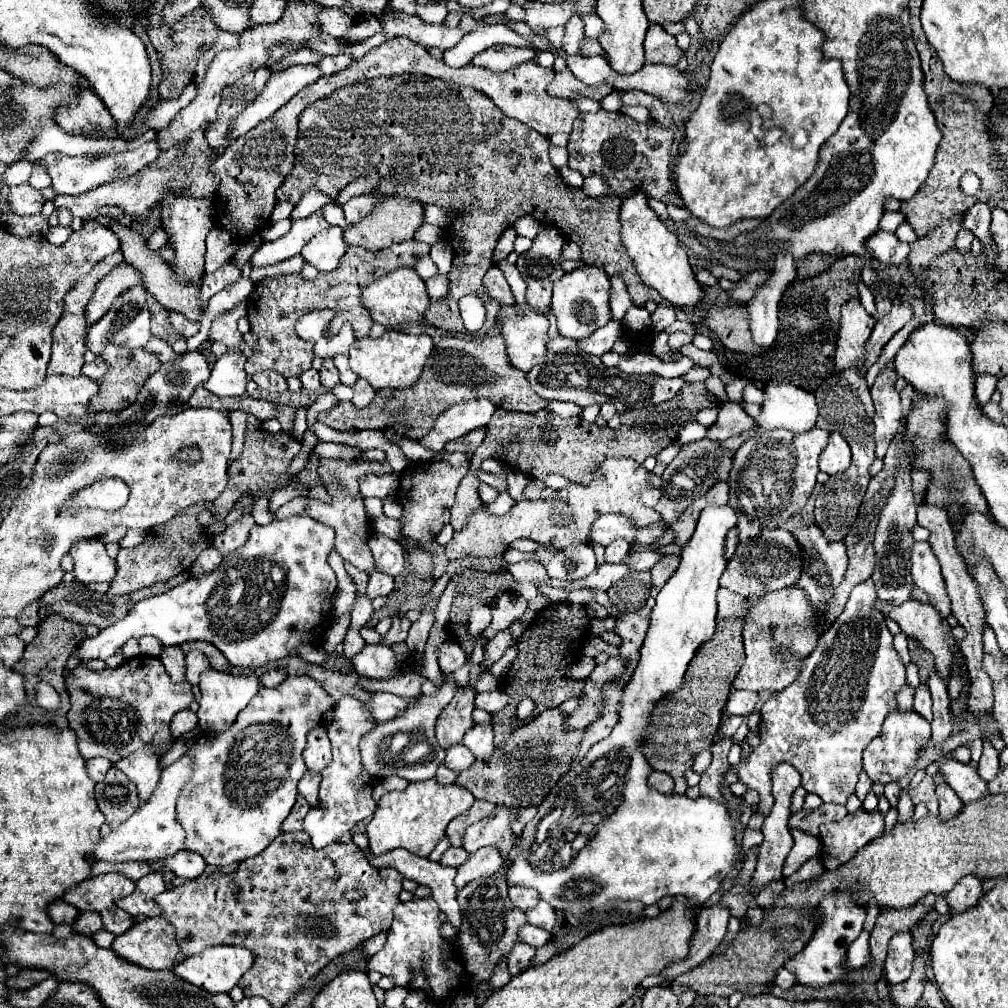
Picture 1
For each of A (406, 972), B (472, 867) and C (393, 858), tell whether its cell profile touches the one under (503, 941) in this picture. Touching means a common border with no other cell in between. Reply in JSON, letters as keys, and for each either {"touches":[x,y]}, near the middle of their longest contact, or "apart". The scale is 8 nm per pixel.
{"A":{"touches":[466,972]},"B":{"touches":[476,878]},"C":{"touches":[459,910]}}

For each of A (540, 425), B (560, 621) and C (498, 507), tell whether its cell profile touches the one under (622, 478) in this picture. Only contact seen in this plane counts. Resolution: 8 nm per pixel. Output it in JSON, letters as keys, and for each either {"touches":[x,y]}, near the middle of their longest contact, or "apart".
{"A":{"touches":[602,463]},"B":"apart","C":{"touches":[497,514]}}

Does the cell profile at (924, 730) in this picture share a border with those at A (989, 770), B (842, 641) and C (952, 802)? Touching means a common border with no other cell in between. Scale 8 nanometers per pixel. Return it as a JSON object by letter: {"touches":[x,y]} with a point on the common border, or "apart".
{"A":"apart","B":{"touches":[875,737]},"C":"apart"}

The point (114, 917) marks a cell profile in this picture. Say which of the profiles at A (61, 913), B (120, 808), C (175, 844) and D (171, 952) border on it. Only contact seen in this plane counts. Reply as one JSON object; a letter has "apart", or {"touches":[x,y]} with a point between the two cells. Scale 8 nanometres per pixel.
{"A":"apart","B":"apart","C":"apart","D":{"touches":[124,931]}}

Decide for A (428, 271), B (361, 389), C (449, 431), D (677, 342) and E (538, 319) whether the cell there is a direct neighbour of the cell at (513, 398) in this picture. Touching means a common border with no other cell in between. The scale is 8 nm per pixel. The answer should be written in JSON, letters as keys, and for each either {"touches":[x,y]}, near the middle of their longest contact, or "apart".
{"A":"apart","B":{"touches":[366,405]},"C":{"touches":[459,403]},"D":"apart","E":{"touches":[508,357]}}

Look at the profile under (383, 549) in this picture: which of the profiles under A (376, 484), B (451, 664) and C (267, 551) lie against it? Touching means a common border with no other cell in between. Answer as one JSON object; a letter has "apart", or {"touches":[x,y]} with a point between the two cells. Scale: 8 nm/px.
{"A":"apart","B":"apart","C":"apart"}

